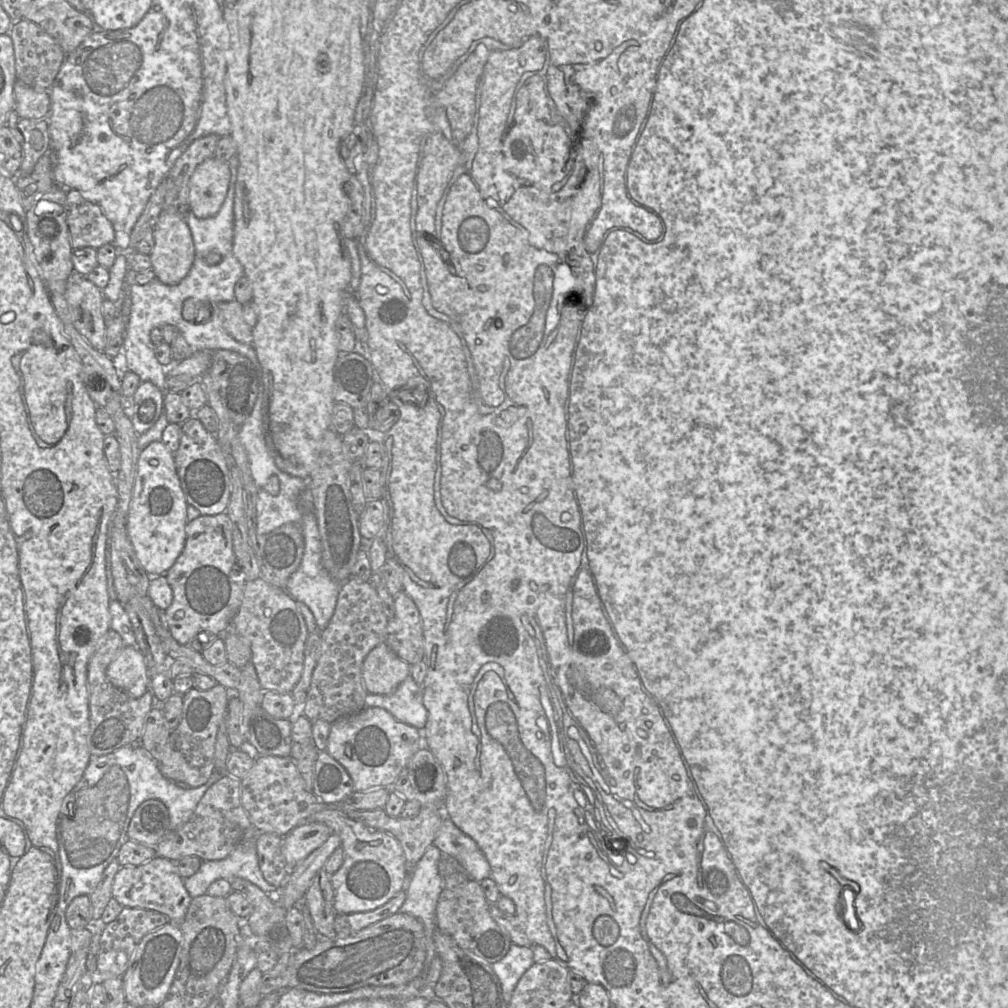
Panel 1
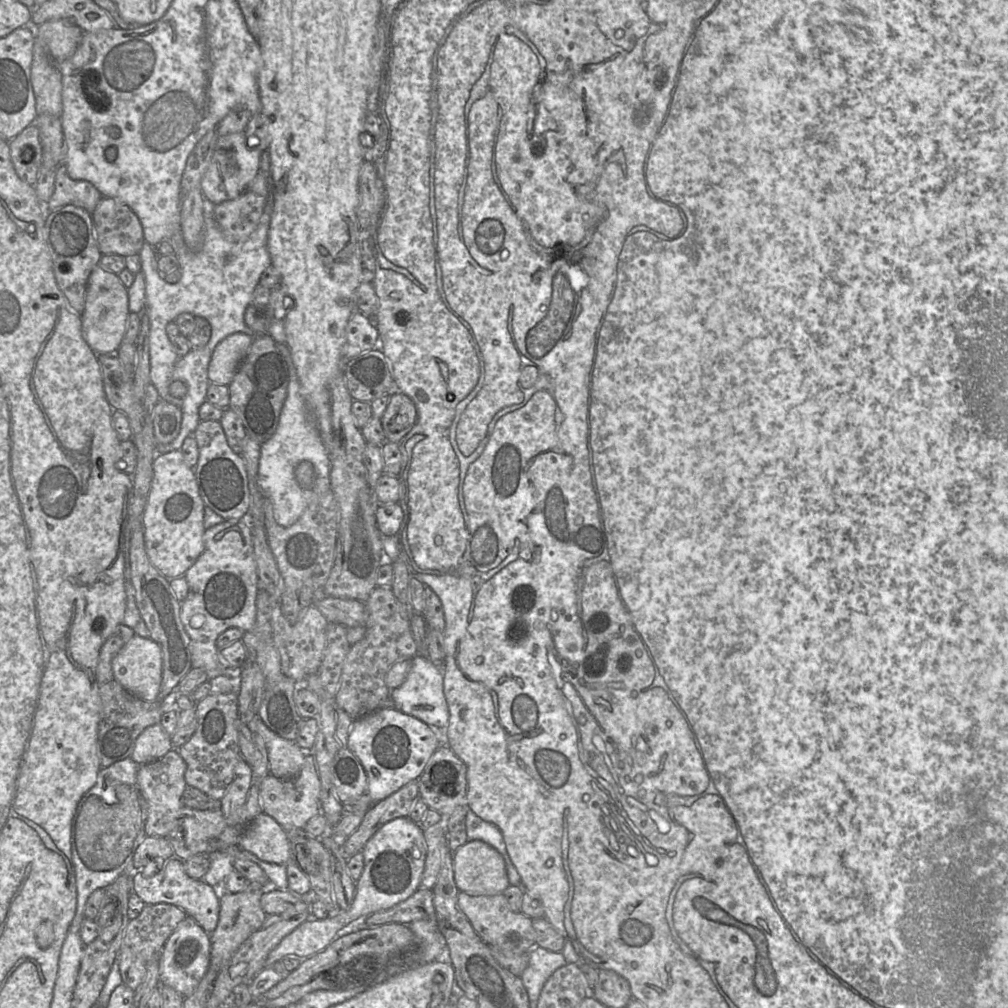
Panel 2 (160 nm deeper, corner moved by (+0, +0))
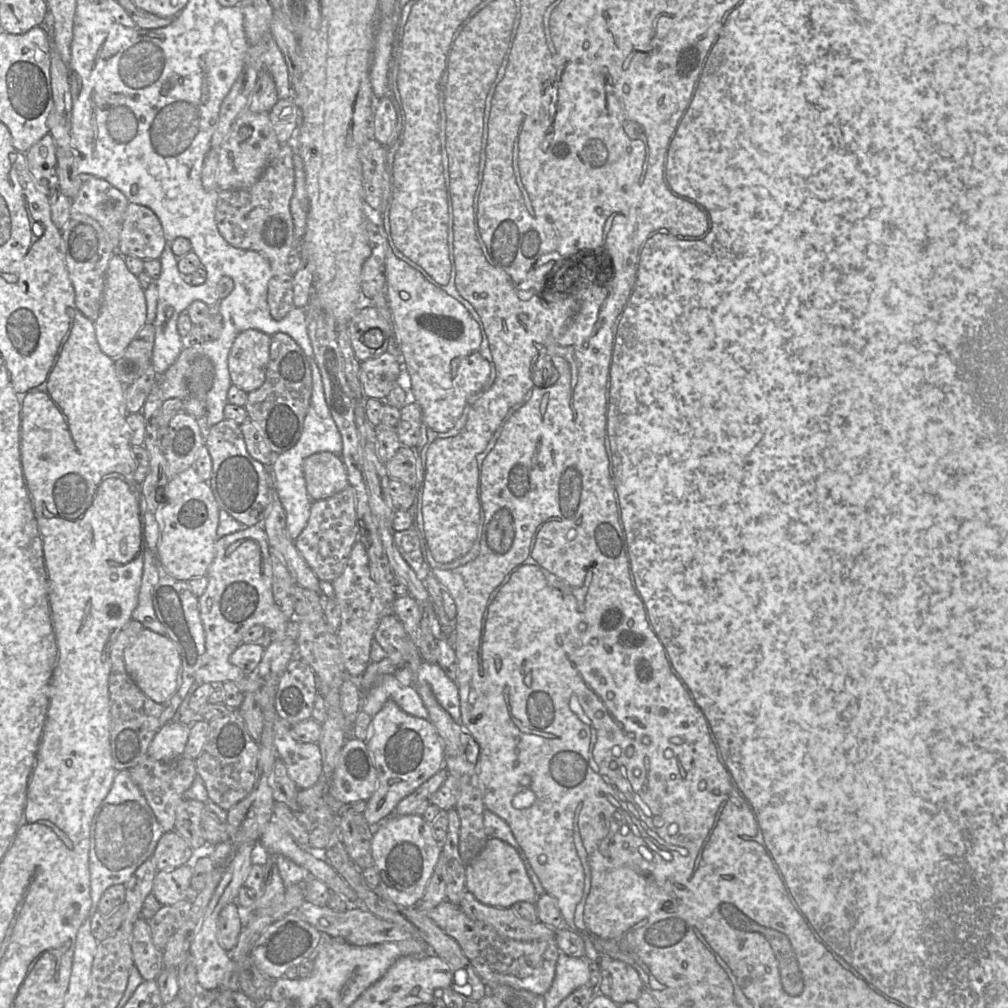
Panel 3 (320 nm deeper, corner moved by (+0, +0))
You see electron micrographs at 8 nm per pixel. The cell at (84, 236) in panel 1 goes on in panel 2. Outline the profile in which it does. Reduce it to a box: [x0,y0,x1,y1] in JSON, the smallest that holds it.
[91,197,145,255]

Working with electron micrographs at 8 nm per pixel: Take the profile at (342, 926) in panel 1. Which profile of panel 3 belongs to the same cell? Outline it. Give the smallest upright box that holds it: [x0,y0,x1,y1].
[415,899,560,996]

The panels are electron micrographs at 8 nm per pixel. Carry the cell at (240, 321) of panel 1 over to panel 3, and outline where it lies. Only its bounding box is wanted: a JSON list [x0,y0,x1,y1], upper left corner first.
[215,142,299,320]

